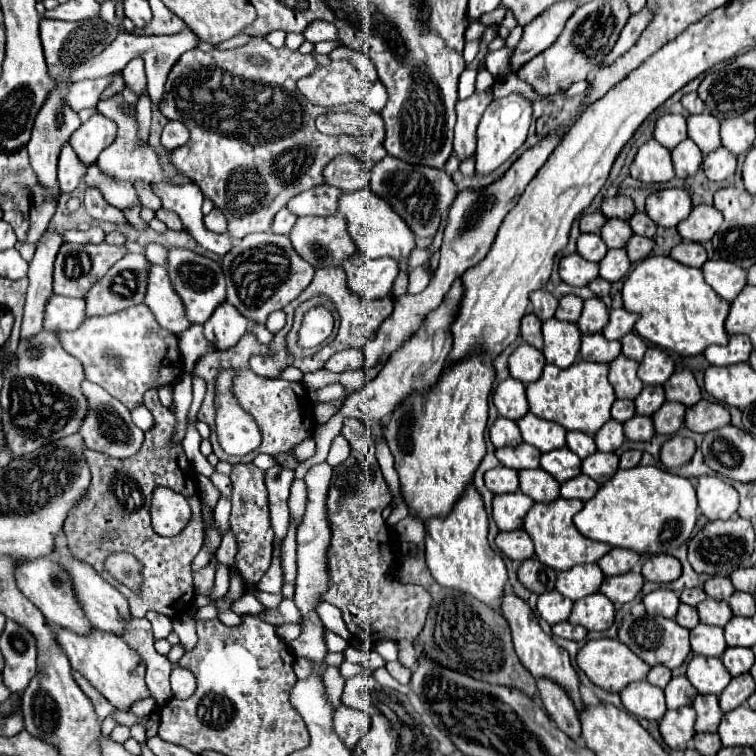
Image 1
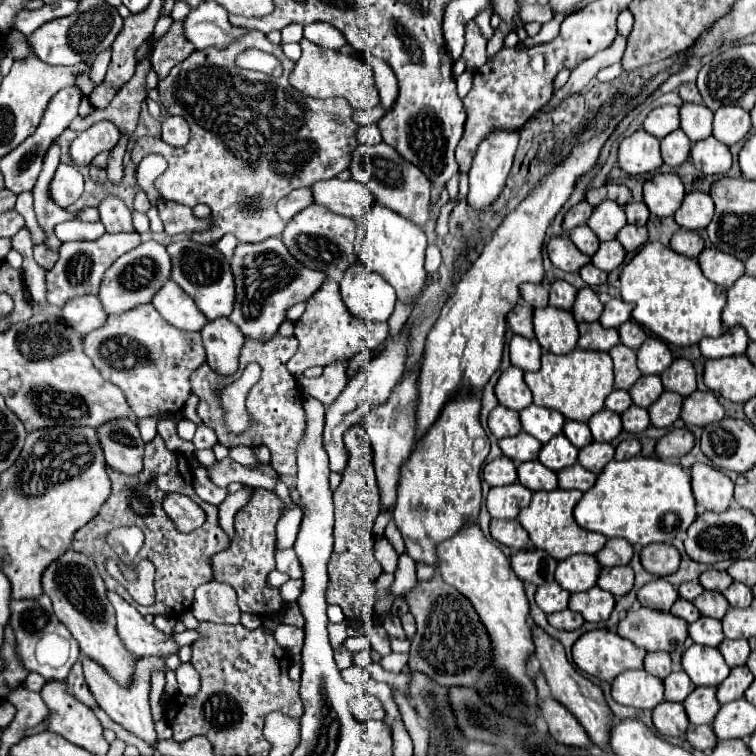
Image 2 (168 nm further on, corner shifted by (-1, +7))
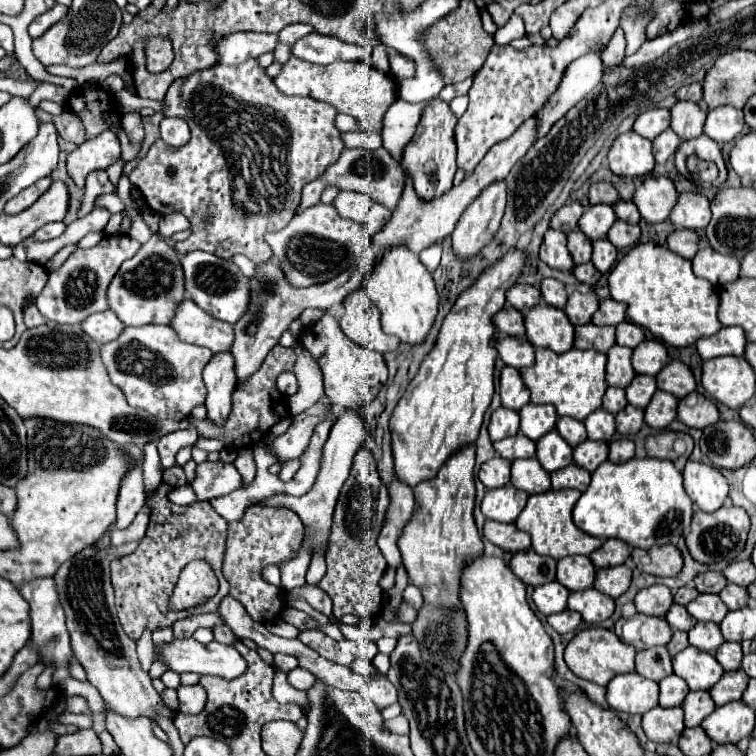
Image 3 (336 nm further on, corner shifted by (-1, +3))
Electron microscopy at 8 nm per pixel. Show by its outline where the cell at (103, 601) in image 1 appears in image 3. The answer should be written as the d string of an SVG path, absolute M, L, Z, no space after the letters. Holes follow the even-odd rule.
M174 639L172 643L158 647L158 655L168 663L168 667L176 673L198 673L198 675L214 675L222 679L240 677L248 663L246 659L228 645L220 645L216 641L202 645L190 639Z

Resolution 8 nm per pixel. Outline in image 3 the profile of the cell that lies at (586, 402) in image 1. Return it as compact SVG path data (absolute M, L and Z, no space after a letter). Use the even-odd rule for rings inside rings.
M544 347L536 349L536 361L532 367L520 369L520 375L530 389L532 403L550 403L556 407L558 415L568 415L578 421L584 421L592 411L602 407L602 397L606 391L604 381L606 355L594 349L580 351L570 349L566 353L554 353Z

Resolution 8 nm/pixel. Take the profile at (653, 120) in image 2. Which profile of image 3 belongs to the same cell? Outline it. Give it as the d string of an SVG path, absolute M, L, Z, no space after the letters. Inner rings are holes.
M650 109L634 121L632 129L646 139L654 139L668 127L670 127L670 111L668 109Z

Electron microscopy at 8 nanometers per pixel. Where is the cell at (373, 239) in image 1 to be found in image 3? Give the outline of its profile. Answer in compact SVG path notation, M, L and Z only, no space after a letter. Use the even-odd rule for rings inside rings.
M396 247L376 263L366 283L366 291L382 313L382 329L396 335L406 345L422 345L438 315L438 291L432 275L420 263L418 255L408 255L404 247Z

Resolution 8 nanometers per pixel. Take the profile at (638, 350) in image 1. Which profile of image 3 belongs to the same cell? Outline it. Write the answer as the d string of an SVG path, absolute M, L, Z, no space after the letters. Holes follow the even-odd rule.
M622 321L616 325L616 343L634 349L640 341L644 339L644 331L632 323L632 321Z

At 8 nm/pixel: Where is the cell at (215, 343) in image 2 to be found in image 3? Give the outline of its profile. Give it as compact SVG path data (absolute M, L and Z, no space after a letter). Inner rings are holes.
M214 355L212 357L212 361L204 369L204 385L208 389L206 403L204 403L206 405L206 417L220 427L228 419L228 413L230 413L230 397L232 397L232 391L236 387L236 375L232 371L232 355Z

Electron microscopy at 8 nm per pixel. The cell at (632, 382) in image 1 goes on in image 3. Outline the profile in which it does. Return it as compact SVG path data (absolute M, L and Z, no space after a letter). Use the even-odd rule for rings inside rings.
M614 345L608 349L608 363L606 363L606 383L612 387L626 387L636 373L632 371L630 365L630 357L632 357L632 349Z

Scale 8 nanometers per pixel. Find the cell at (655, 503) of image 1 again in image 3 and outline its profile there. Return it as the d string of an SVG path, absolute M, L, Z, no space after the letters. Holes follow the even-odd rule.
M638 459L626 463L604 461L594 473L588 489L574 505L574 523L598 539L622 539L640 549L654 545L678 543L680 535L690 529L692 501L682 487L682 473L666 459Z

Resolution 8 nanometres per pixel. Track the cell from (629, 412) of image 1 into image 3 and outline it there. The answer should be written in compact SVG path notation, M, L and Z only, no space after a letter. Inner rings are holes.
M608 387L608 389L606 389L604 401L602 401L602 409L606 409L606 411L612 413L612 415L616 415L616 413L622 411L626 405L628 405L628 401L626 401L624 389L620 389L620 387Z

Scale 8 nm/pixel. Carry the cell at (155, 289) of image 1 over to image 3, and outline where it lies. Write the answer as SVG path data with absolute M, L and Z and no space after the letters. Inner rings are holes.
M186 299L186 303L180 303L172 327L180 335L180 339L192 345L206 347L212 353L232 351L234 327L230 323L214 319L204 309L200 309L194 301Z

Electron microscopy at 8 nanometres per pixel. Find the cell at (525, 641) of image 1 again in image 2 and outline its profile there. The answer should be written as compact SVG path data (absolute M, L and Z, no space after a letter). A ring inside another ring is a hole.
M532 625L532 641L534 641L534 657L540 661L542 665L542 671L544 671L544 677L548 681L548 687L550 687L550 693L552 697L556 697L556 701L564 703L564 707L568 707L574 717L580 721L580 725L584 725L586 733L590 735L592 743L594 745L602 745L602 747L608 747L608 731L610 731L610 719L608 719L608 705L604 701L604 695L602 695L602 689L598 685L594 685L590 679L586 679L566 657L566 651L562 647L562 643L554 637L550 637L546 631L542 631L538 625Z

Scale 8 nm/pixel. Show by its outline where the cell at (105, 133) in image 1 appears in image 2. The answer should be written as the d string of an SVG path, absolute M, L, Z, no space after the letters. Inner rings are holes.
M98 121L90 125L86 131L78 133L78 137L70 145L70 157L74 165L90 165L90 161L106 149L112 149L120 139L120 131L110 121Z

